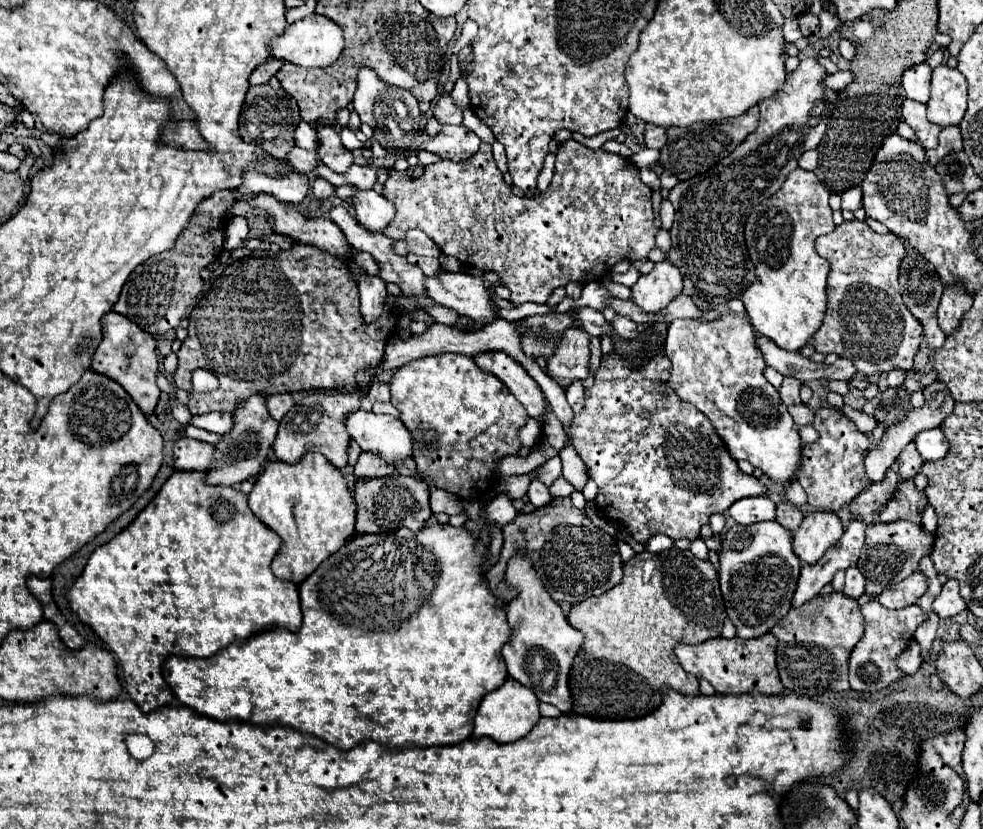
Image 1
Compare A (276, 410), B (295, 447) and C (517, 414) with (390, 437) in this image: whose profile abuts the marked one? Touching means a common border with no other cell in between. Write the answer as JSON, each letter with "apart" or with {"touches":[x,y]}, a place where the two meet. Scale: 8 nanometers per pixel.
{"A":"apart","B":{"touches":[346,421]},"C":{"touches":[410,434]}}

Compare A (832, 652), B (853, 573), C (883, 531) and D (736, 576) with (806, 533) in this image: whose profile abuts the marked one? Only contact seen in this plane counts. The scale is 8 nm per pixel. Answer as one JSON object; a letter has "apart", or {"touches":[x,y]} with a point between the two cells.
{"A":"apart","B":"apart","C":"apart","D":{"touches":[794,551]}}

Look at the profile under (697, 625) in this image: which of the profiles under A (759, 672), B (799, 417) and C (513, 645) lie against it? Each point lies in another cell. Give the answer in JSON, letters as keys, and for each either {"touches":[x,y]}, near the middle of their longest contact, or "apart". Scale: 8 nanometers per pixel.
{"A":{"touches":[689,643]},"B":"apart","C":{"touches":[573,660]}}

